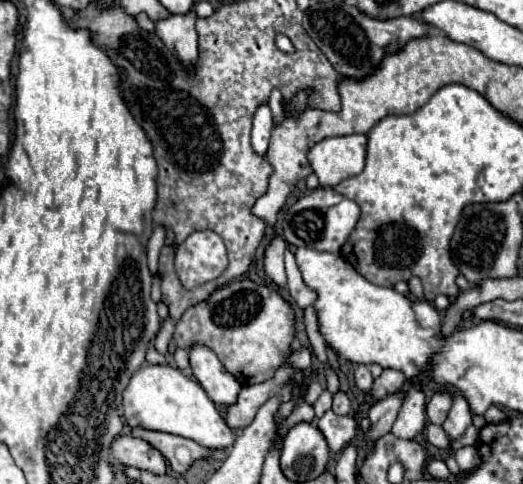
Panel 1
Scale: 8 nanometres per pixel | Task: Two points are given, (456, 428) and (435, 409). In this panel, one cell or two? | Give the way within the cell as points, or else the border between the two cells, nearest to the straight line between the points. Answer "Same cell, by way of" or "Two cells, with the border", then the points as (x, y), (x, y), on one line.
Two cells, with the border (442, 426), (445, 423), (445, 420), (447, 419), (447, 414), (449, 413), (449, 410), (451, 409), (453, 391)

